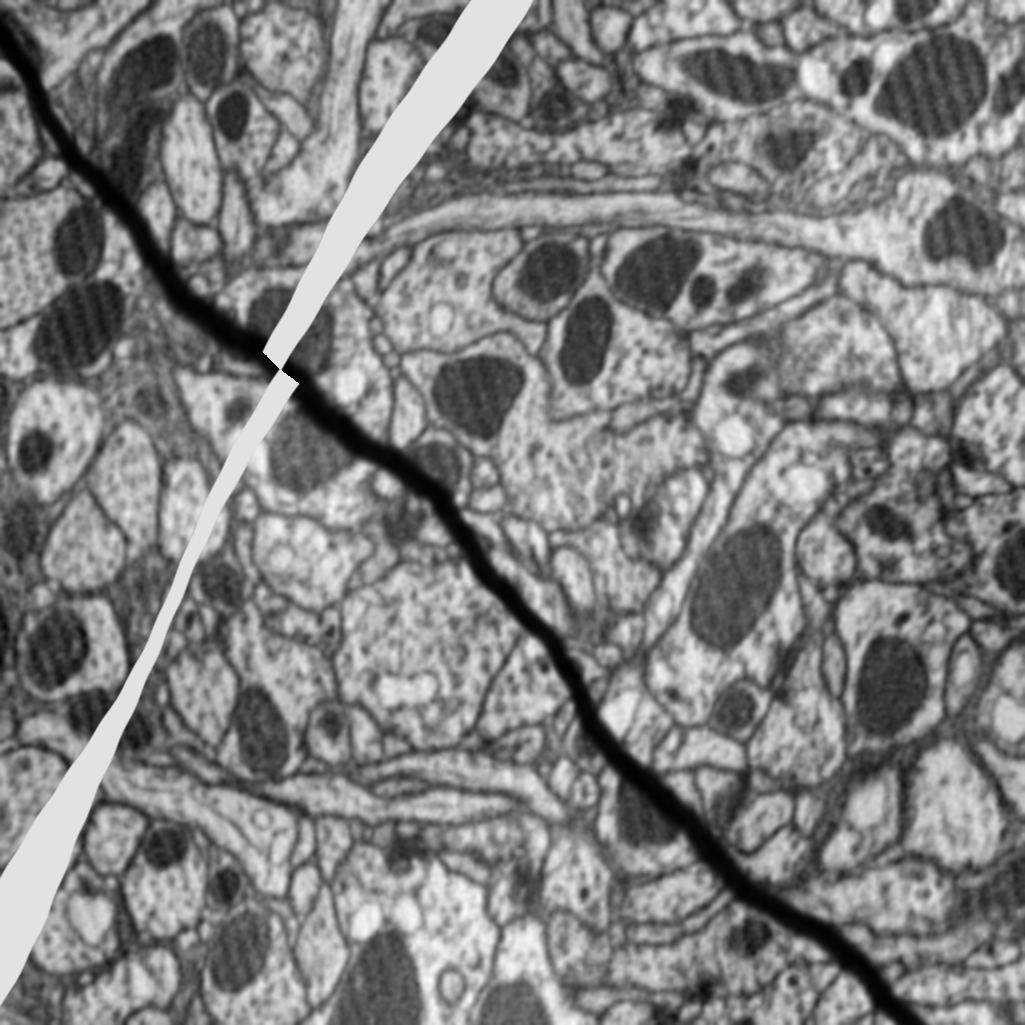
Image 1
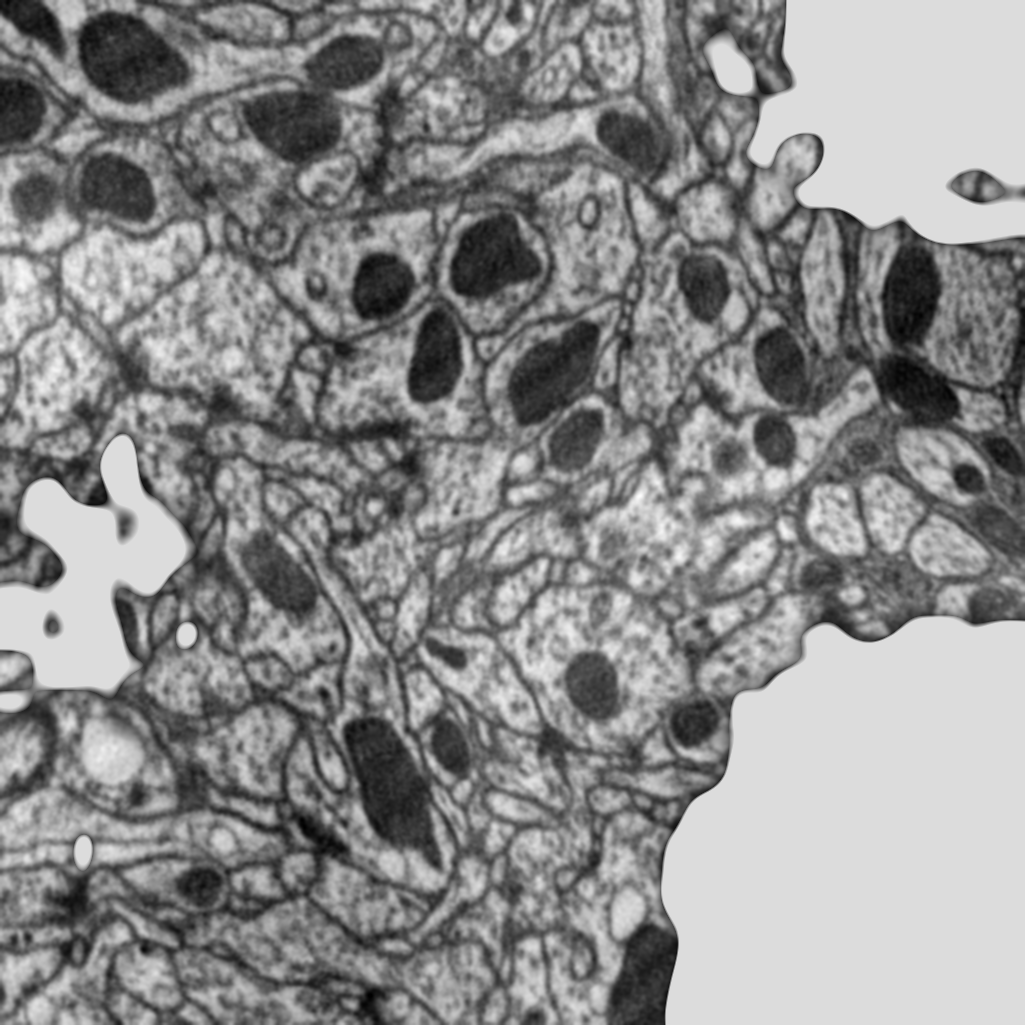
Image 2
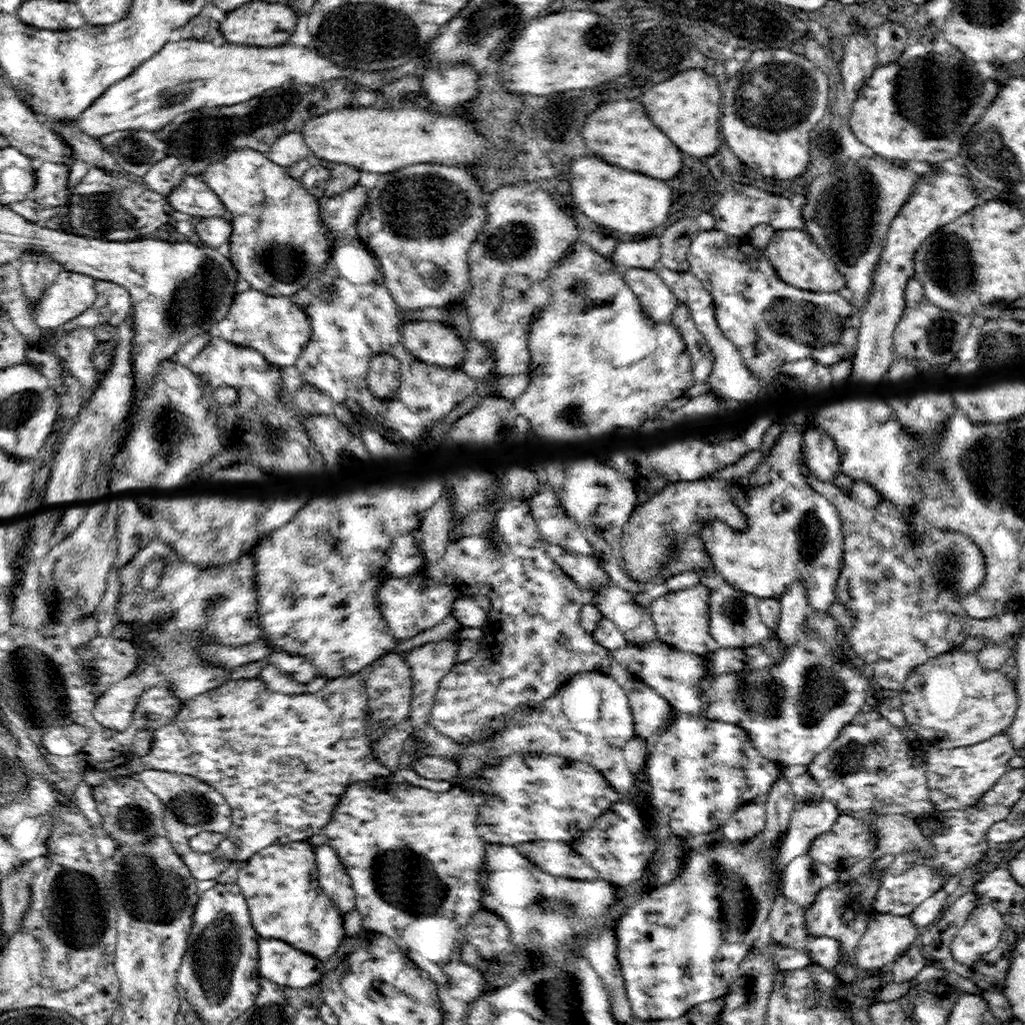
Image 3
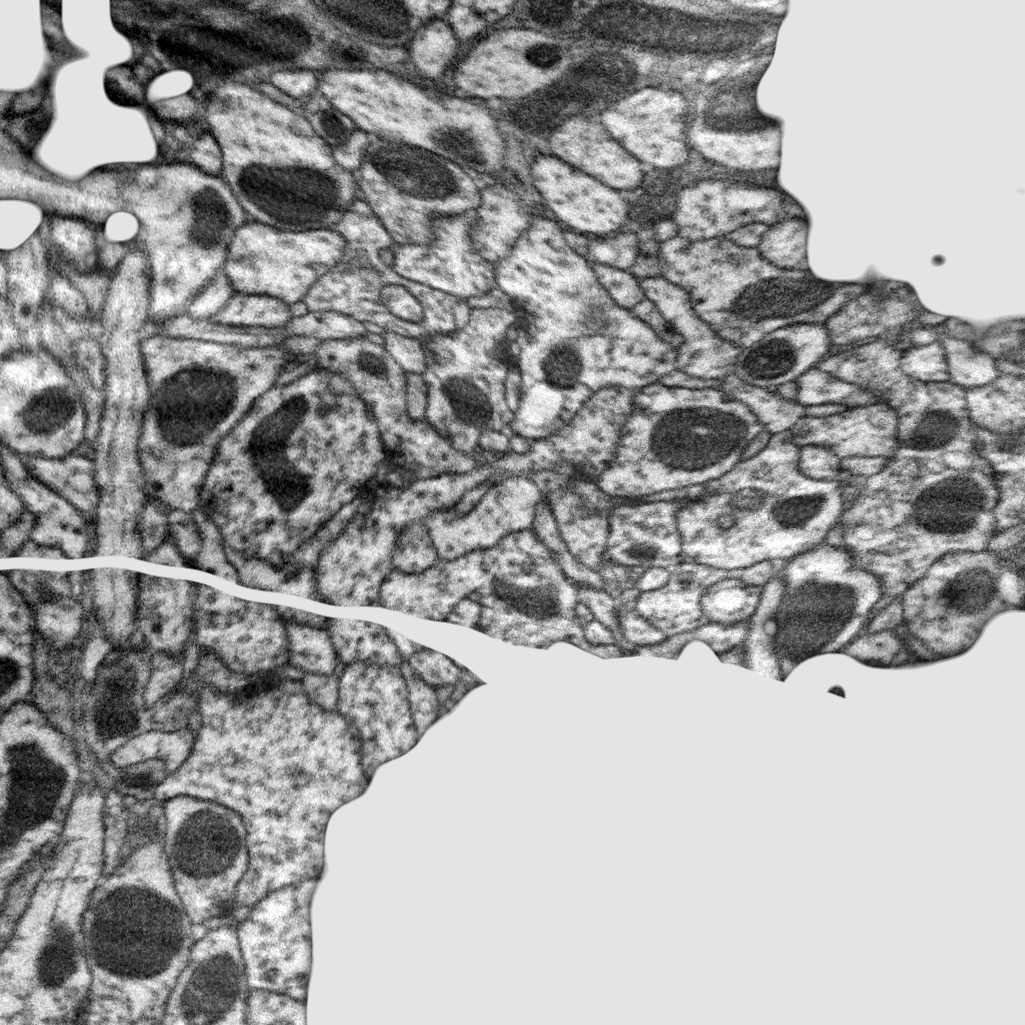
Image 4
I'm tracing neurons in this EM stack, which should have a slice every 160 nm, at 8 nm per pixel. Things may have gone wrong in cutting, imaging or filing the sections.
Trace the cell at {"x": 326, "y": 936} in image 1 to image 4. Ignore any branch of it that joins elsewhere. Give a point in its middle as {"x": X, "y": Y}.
{"x": 1004, "y": 406}

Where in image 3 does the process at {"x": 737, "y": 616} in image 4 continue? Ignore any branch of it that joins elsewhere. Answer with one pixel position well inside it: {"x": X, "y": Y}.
{"x": 734, "y": 617}

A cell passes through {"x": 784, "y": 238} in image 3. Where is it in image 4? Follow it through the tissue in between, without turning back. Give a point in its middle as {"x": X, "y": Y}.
{"x": 788, "y": 243}

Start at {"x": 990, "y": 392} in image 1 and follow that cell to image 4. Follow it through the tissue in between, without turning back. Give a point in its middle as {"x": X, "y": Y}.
{"x": 282, "y": 949}

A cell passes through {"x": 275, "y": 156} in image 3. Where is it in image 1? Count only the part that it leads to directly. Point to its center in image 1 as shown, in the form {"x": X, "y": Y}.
{"x": 192, "y": 244}

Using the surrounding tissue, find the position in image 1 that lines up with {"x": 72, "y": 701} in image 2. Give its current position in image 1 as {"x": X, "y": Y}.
{"x": 910, "y": 754}

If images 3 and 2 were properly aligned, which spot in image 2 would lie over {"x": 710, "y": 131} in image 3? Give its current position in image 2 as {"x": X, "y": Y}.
{"x": 942, "y": 572}

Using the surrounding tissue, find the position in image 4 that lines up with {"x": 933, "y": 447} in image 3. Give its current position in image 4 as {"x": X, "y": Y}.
{"x": 938, "y": 429}

